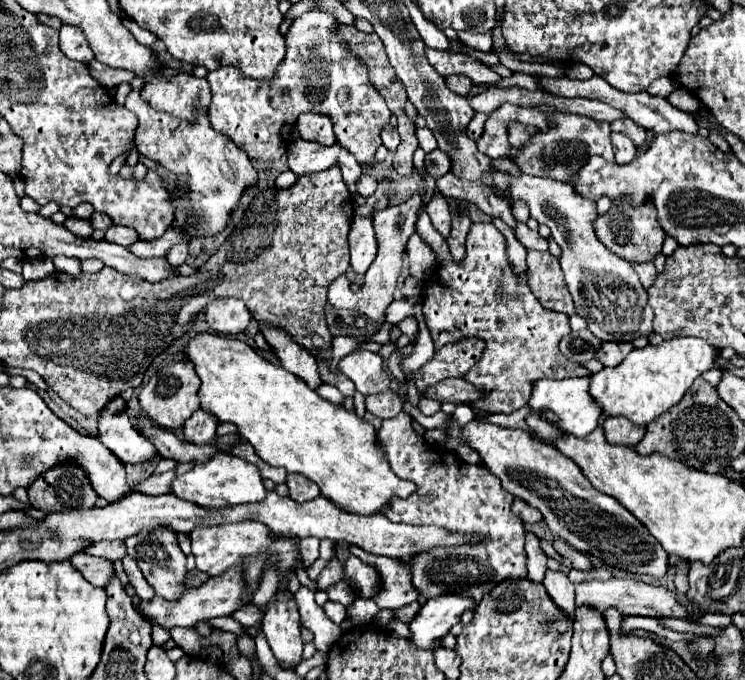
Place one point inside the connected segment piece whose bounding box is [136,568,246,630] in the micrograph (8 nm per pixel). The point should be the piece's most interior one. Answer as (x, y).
(220, 596)

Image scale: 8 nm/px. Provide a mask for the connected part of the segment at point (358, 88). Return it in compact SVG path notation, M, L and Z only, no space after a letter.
M310 10L296 18L286 32L286 56L272 82L244 78L236 66L208 72L206 80L212 86L212 112L208 106L208 116L212 128L228 136L248 158L268 162L286 152L282 126L296 124L302 112L318 112L334 122L338 144L350 150L360 164L366 164L382 144L380 132L392 114L380 92L370 84L368 68L346 48L346 42L336 34L336 26L336 16L322 10Z

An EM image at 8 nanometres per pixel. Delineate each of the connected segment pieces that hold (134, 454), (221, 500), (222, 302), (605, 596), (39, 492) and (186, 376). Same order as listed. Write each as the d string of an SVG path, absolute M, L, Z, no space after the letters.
M102 410L98 420L98 440L110 448L124 464L146 462L156 456L156 448L136 432L128 414Z
M216 452L208 462L196 464L192 470L178 474L172 480L170 492L182 500L195 503L205 508L220 508L228 505L250 504L264 500L266 488L256 464L250 464L230 452Z
M216 298L204 308L204 314L208 326L220 334L240 334L252 320L248 306L236 298Z
M610 578L606 582L590 580L576 584L576 606L592 606L600 612L606 608L616 608L626 616L650 616L650 618L682 618L690 620L690 612L686 606L678 604L676 596L664 586L652 586L632 578Z
M64 464L40 474L40 478L28 486L28 496L30 504L44 514L94 508L98 498L86 474L72 464Z
M180 360L180 362L174 362L170 366L164 366L160 368L152 378L150 382L146 384L146 388L140 392L138 400L140 400L140 406L142 410L162 428L180 428L184 426L184 422L192 416L192 412L200 406L200 400L196 398L200 390L200 378L192 366L192 362L188 360Z

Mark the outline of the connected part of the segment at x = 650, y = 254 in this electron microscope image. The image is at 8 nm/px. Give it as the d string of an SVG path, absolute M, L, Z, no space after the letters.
M616 202L612 204L610 212L600 216L594 222L598 240L612 250L618 258L630 262L630 264L642 264L642 262L652 262L660 252L662 252L662 244L664 244L664 232L660 230L658 222L656 222L656 210L652 210L652 206L644 204L640 208L632 208L630 204L624 202Z

